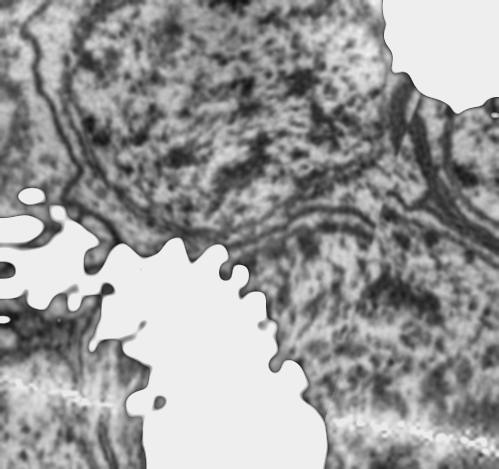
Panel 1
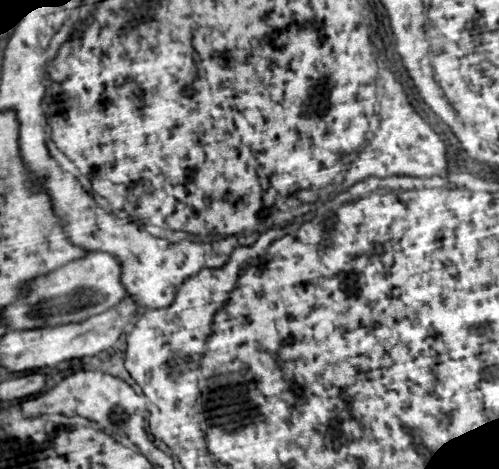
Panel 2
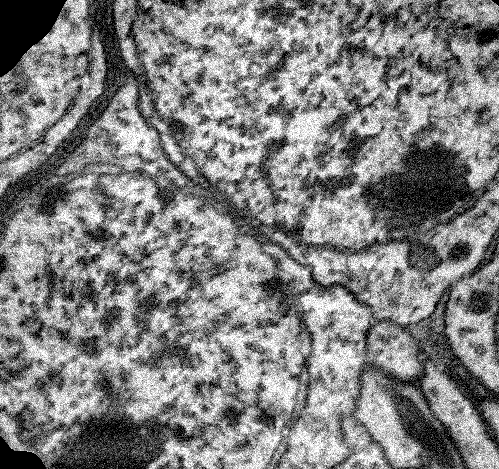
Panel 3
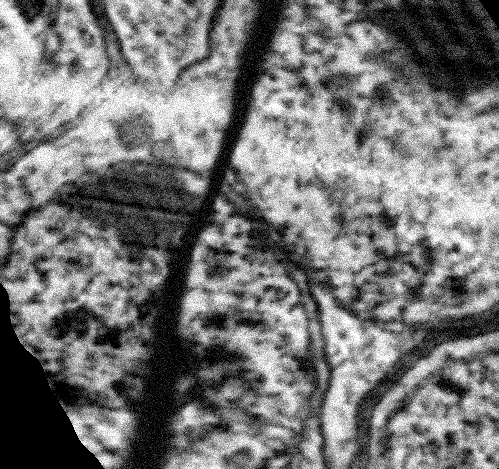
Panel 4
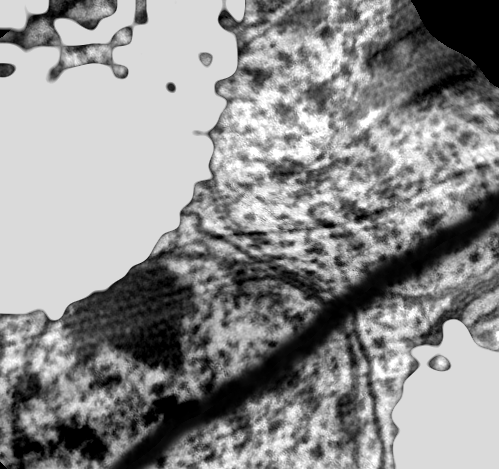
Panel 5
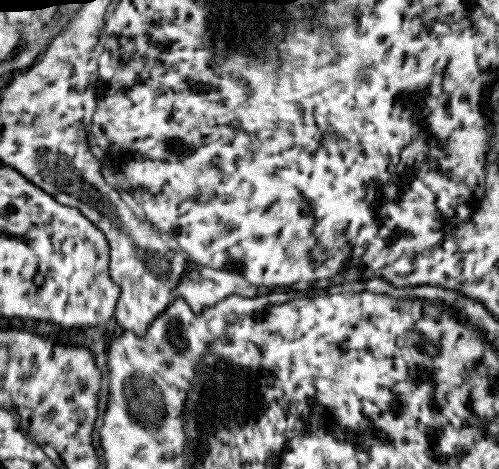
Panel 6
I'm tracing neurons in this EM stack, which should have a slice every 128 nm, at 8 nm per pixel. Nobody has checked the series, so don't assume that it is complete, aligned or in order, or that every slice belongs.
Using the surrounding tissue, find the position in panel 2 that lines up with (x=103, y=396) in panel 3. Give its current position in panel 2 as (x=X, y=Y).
(x=188, y=21)

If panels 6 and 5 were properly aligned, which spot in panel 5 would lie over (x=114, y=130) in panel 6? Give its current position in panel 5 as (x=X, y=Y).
(x=258, y=59)

